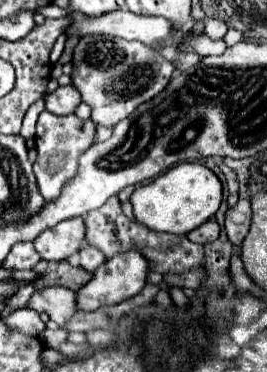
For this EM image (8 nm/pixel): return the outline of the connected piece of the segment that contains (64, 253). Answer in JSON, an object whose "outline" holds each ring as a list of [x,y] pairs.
{"outline":[[[72,217],[38,235],[38,239],[34,239],[34,247],[44,261],[64,261],[82,249],[84,237],[84,219]]]}

